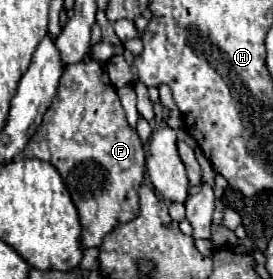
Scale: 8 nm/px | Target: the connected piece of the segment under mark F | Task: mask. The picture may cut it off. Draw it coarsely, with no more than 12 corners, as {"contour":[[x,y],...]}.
{"contour":[[100,61],[66,67],[22,155],[52,163],[82,249],[140,213],[144,145]]}

